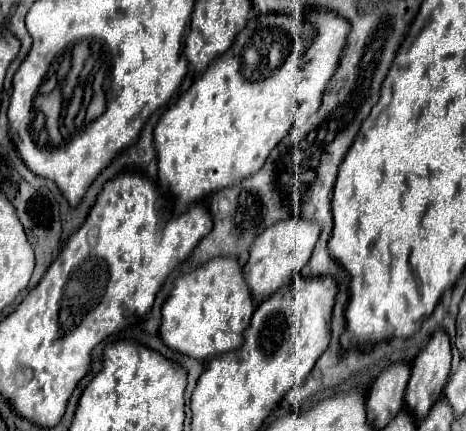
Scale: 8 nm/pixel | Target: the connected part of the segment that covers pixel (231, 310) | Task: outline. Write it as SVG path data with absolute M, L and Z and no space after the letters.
M213 258L207 264L175 280L161 314L161 340L171 350L195 360L209 360L241 348L243 332L249 326L255 304L235 258Z

